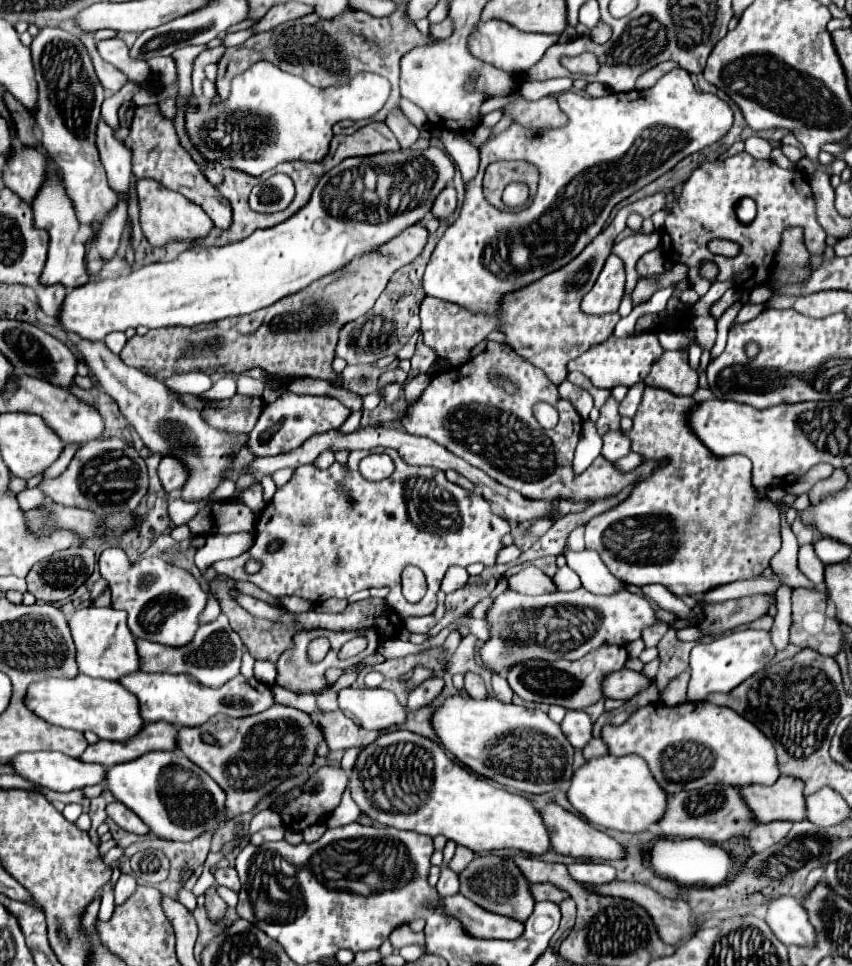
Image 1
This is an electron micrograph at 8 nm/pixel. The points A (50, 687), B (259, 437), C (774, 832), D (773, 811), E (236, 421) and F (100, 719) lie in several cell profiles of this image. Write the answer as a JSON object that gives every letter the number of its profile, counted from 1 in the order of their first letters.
{"A":1,"B":2,"C":3,"D":4,"E":5,"F":1}

